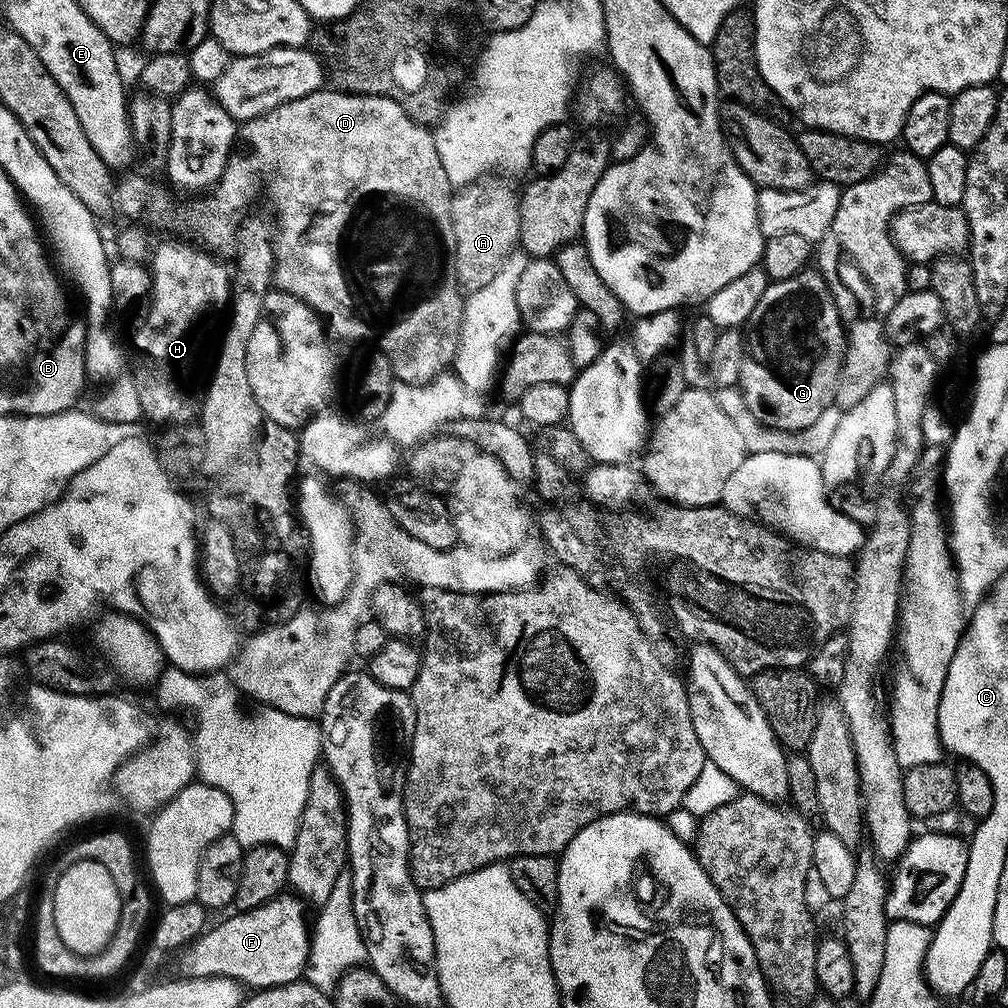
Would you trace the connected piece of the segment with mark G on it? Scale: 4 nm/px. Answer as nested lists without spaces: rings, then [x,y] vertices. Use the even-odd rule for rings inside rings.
[[[812,266],[794,274],[794,278],[773,280],[758,306],[754,306],[754,314],[750,314],[746,328],[748,353],[738,388],[744,391],[749,410],[764,416],[766,423],[781,428],[785,434],[802,431],[835,401],[840,371],[844,366],[846,333],[838,306],[834,306],[830,286],[826,286],[822,274]]]

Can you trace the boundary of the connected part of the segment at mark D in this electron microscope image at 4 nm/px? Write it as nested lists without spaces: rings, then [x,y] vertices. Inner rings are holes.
[[[321,90],[308,94],[294,101],[288,101],[270,109],[268,113],[254,117],[241,123],[238,128],[238,143],[234,151],[228,155],[228,161],[220,181],[205,195],[200,198],[200,208],[196,208],[196,216],[200,220],[186,220],[190,231],[196,234],[207,251],[213,254],[221,254],[228,247],[235,245],[238,240],[238,229],[242,223],[244,211],[256,200],[256,195],[263,190],[264,184],[268,187],[268,196],[276,203],[276,212],[280,215],[280,221],[275,221],[274,251],[276,263],[274,265],[274,284],[279,291],[289,292],[302,302],[306,302],[315,311],[317,316],[326,321],[326,328],[333,337],[340,340],[372,340],[376,332],[368,320],[363,320],[356,313],[356,304],[380,304],[384,300],[384,284],[421,284],[428,288],[428,297],[417,306],[413,312],[405,314],[401,320],[393,322],[389,328],[380,332],[379,351],[387,356],[392,363],[392,371],[395,372],[397,381],[405,384],[431,384],[433,380],[440,379],[453,367],[456,353],[459,350],[460,331],[464,326],[464,302],[459,283],[456,281],[455,240],[454,226],[451,225],[451,202],[454,195],[454,186],[450,178],[446,178],[446,166],[442,166],[442,158],[439,157],[436,137],[431,131],[428,132],[407,112],[405,105],[395,96],[367,96],[361,92],[342,92],[339,90]],[[359,208],[368,209],[364,212],[364,220],[360,220]]]

